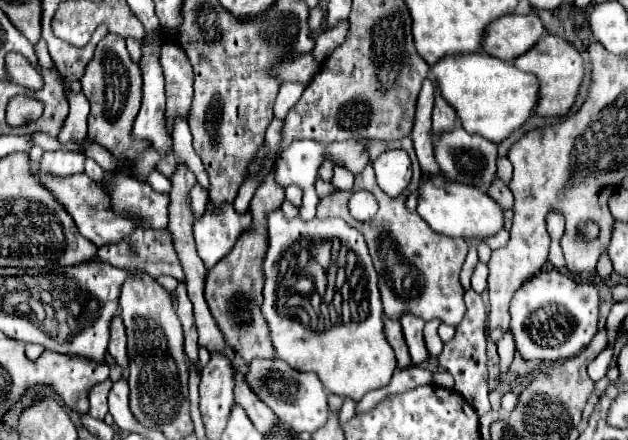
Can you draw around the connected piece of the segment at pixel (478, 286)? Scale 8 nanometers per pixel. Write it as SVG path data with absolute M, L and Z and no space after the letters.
M478 263L478 265L476 265L476 271L474 271L474 275L472 275L472 289L474 289L476 293L481 294L487 289L487 279L488 267L482 265L482 263Z

